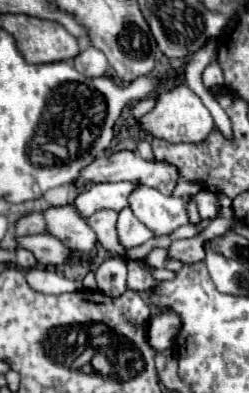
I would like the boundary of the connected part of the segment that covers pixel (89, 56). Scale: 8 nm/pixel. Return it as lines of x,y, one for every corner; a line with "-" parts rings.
89,46
73,58
73,66
85,76
103,76
109,64
107,64
107,58
99,50

